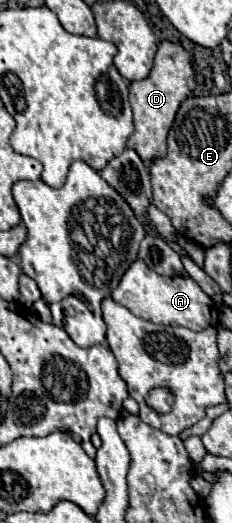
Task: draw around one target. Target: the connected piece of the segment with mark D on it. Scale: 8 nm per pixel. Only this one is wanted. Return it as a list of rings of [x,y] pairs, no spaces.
[[[161,40],[155,54],[155,64],[147,78],[129,84],[129,102],[133,108],[135,132],[127,138],[127,146],[133,148],[143,160],[163,158],[167,154],[167,132],[173,126],[175,114],[181,102],[197,88],[197,70],[193,66],[193,56],[179,42]]]

